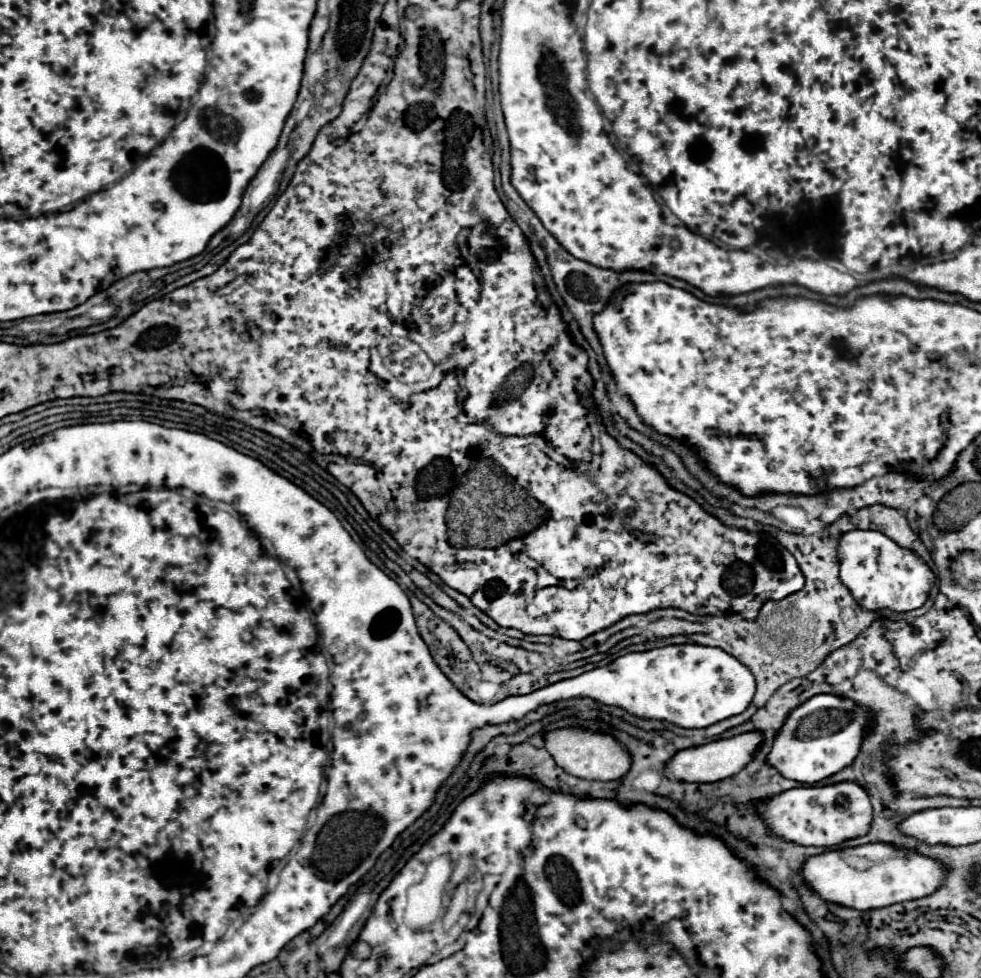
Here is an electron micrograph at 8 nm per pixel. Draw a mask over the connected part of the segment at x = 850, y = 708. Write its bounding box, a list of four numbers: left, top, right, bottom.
[765,694,875,784]

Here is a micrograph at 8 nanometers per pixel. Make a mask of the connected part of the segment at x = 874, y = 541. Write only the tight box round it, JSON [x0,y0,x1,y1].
[839,530,933,612]

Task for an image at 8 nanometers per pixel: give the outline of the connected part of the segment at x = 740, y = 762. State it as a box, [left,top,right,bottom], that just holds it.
[665,732,763,784]

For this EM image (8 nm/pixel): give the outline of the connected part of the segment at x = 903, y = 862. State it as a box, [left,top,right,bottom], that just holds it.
[801,844,947,910]

